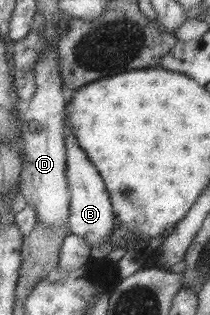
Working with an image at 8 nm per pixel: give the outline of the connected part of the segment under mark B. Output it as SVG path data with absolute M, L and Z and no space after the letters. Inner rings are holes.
M63 123L65 130L64 148L66 148L66 180L69 192L69 233L81 236L90 247L101 246L109 240L112 230L116 227L114 211L111 207L109 194L106 192L101 176L78 147L69 124Z

